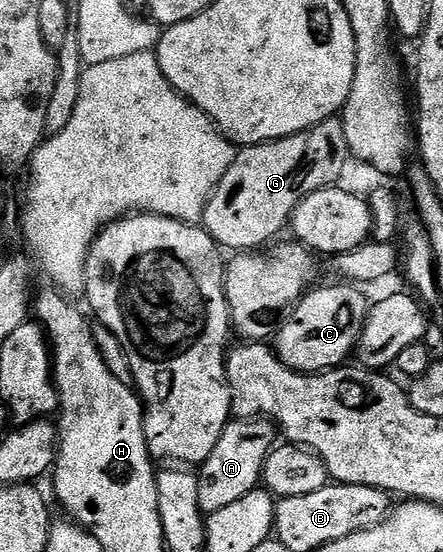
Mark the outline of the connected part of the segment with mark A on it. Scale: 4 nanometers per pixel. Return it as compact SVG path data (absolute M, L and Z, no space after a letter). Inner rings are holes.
M233 419L225 426L215 451L199 467L199 507L202 514L208 515L231 507L243 495L262 484L261 472L267 463L267 455L275 448L279 433L272 421L268 419Z

